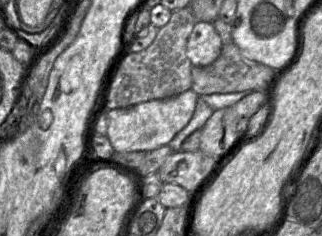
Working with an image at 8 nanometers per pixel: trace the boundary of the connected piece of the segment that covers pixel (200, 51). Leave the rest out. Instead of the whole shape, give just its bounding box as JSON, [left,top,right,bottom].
[186,21,222,67]

